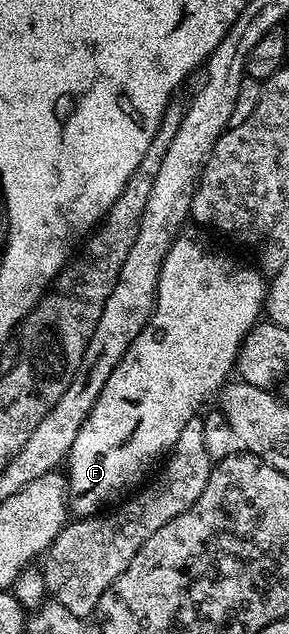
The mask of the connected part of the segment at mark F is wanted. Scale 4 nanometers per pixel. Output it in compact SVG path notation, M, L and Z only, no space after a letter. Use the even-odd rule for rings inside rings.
M178 238L173 241L161 267L159 282L157 283L157 303L153 315L149 318L149 323L146 324L145 329L137 335L135 342L131 342L131 346L125 351L123 358L119 362L119 366L115 366L111 378L107 378L107 386L103 386L103 390L99 394L99 398L95 402L91 414L87 414L83 426L79 426L79 434L75 434L75 440L71 442L71 448L67 457L67 468L69 464L69 472L67 471L67 508L74 517L88 518L98 515L98 513L104 509L101 507L103 507L112 496L122 495L121 497L124 497L130 490L136 489L138 485L142 483L141 475L143 475L157 459L160 461L163 454L173 449L175 442L179 438L179 434L183 434L183 426L187 426L187 422L198 415L197 407L199 407L204 400L211 399L212 396L214 399L214 397L220 393L221 389L225 387L230 377L234 375L237 351L241 348L245 337L249 335L249 332L256 327L262 319L266 291L266 277L262 275L256 267L250 266L250 268L248 268L247 265L240 264L239 261L232 260L229 256L220 256L217 252L208 252L197 240Z

